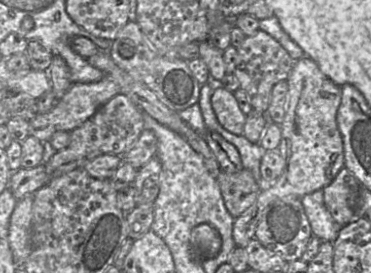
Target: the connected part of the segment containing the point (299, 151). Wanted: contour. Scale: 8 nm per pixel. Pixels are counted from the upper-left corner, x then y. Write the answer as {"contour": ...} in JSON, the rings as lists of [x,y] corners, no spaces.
{"contour":[[[310,57],[296,60],[287,78],[287,111],[281,128],[281,142],[278,152],[284,159],[284,169],[279,178],[261,189],[255,203],[242,215],[235,218],[233,238],[236,246],[245,248],[255,238],[255,231],[265,209],[274,201],[286,196],[302,197],[329,185],[338,172],[344,167],[343,139],[337,125],[337,112],[341,102],[341,88],[330,80]]]}

